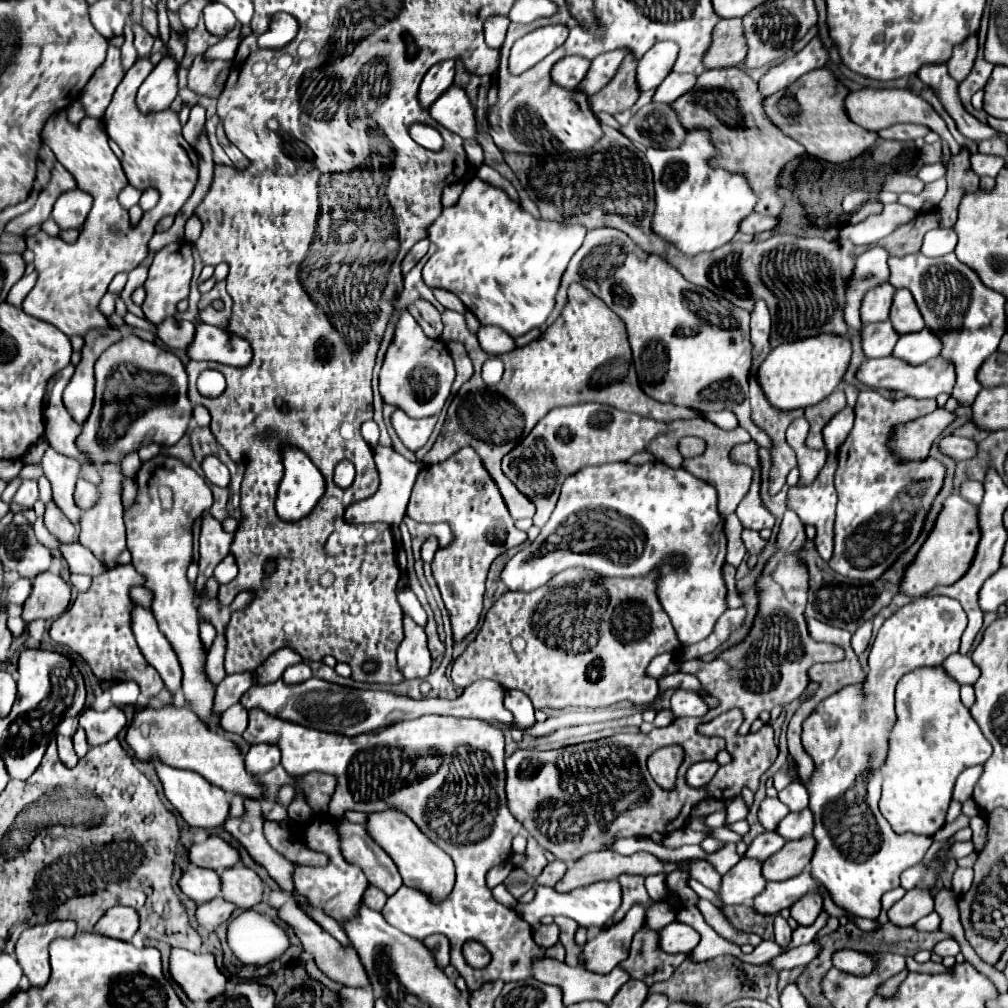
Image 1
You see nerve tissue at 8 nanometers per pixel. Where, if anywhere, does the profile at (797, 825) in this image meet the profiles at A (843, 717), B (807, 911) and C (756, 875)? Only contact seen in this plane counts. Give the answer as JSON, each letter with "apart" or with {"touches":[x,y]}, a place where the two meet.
{"A":{"touches":[813,818]},"B":"apart","C":"apart"}

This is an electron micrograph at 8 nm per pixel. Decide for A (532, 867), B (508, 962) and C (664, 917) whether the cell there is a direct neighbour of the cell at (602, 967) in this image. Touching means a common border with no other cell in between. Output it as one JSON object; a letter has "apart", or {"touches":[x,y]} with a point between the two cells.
{"A":"apart","B":"apart","C":{"touches":[645,915]}}

